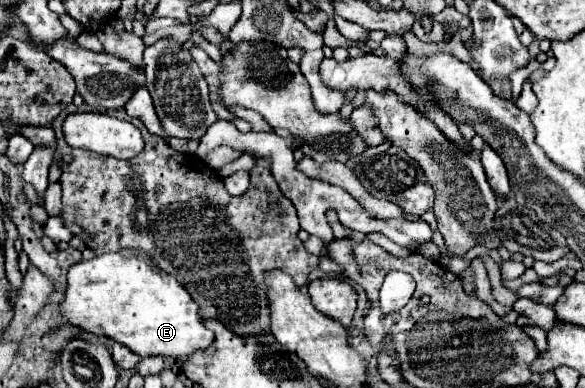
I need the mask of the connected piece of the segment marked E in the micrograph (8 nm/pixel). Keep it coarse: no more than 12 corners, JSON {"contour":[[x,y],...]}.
{"contour":[[139,250],[67,272],[63,324],[141,358],[213,342],[195,300]]}

